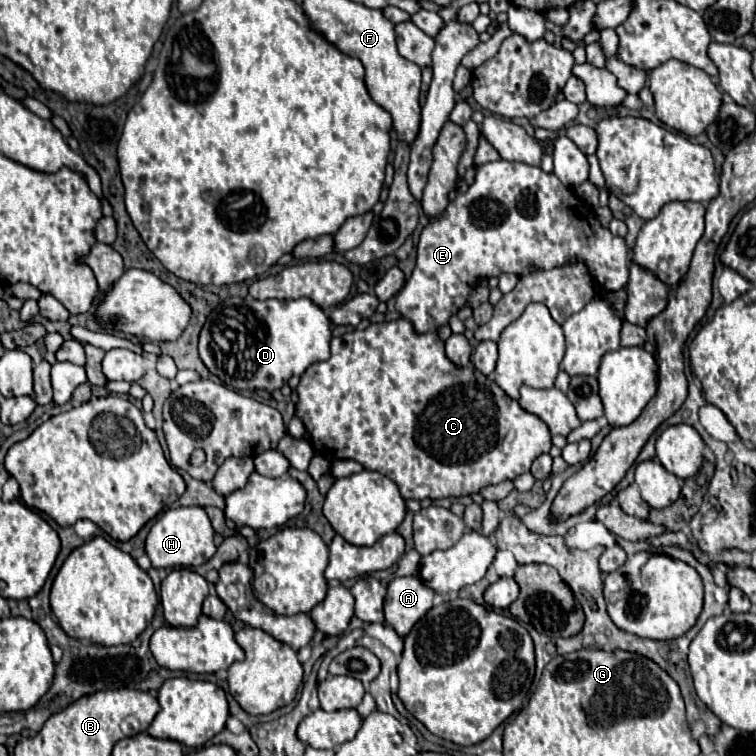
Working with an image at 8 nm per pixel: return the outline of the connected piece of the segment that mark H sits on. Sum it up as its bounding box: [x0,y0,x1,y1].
[146,508,216,568]

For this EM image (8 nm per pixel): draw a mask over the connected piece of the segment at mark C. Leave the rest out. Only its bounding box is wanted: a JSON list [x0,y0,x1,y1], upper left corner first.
[296,320,552,500]

